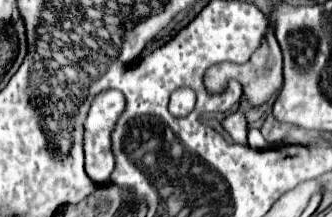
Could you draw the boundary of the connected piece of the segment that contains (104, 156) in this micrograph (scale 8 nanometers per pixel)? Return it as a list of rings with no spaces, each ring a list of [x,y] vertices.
[[[107,89],[101,91],[89,109],[89,115],[85,119],[85,171],[91,177],[91,181],[95,181],[97,185],[103,185],[111,179],[111,171],[115,169],[115,155],[111,149],[111,131],[115,129],[119,117],[125,111],[125,97],[121,91],[117,89]]]

